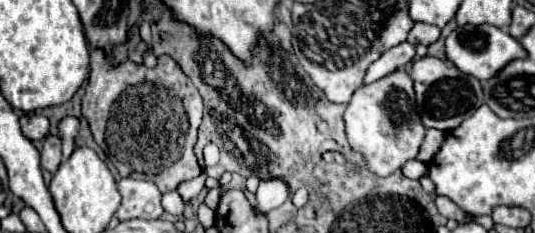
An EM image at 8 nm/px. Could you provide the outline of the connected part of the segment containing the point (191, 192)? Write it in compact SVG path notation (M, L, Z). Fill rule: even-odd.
M205 172L201 174L201 176L197 176L197 178L193 178L193 180L187 180L187 182L181 182L179 186L177 186L177 192L181 194L181 198L185 200L185 202L189 202L191 198L195 198L201 190L203 190L203 186L205 186Z

